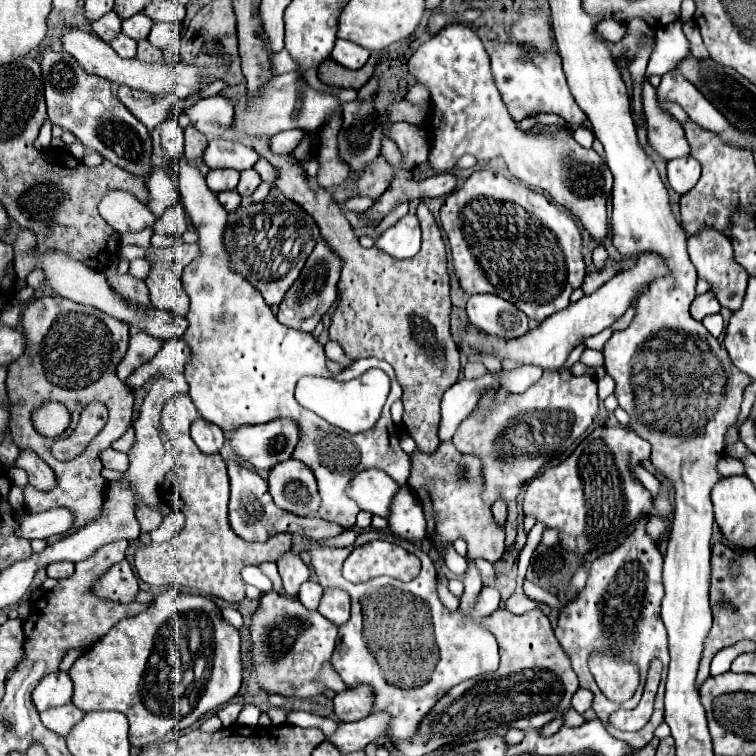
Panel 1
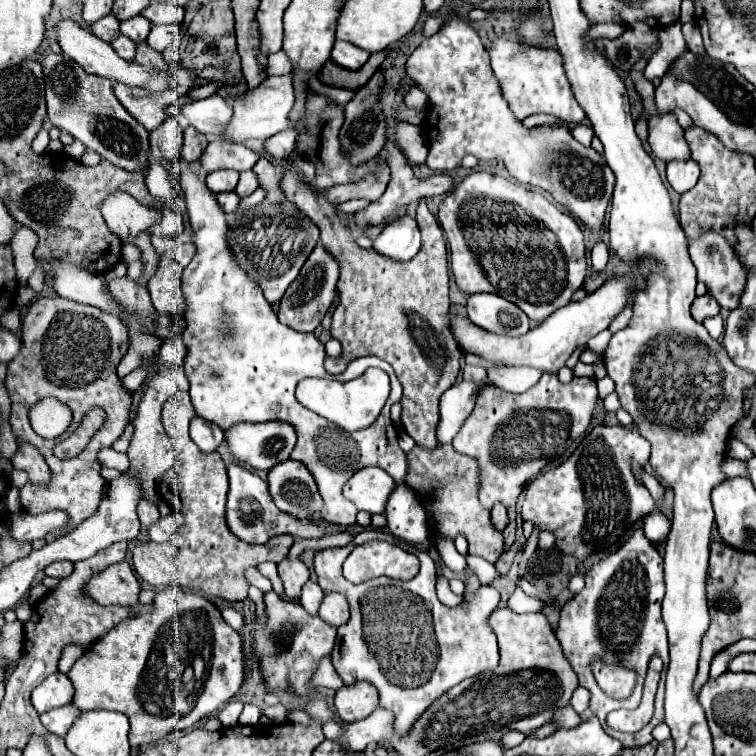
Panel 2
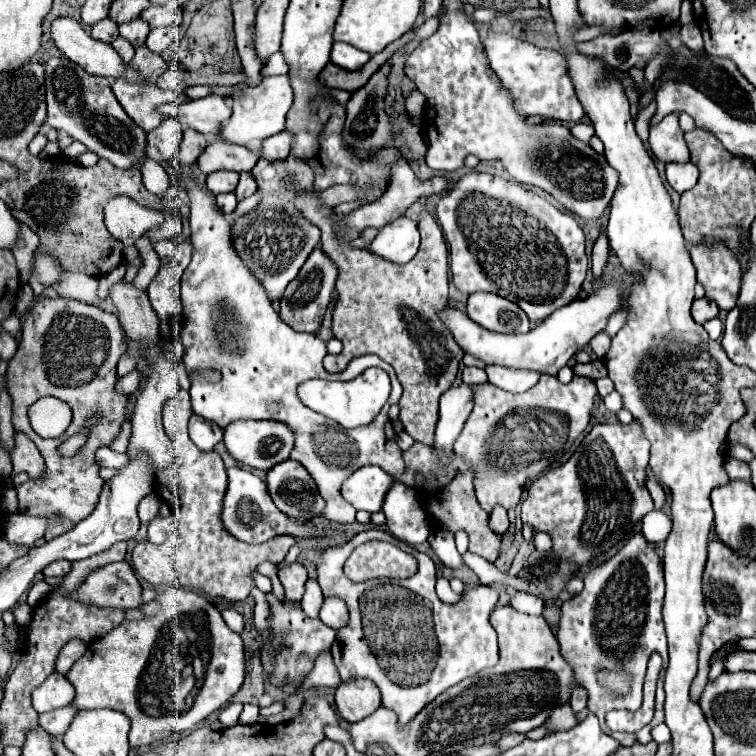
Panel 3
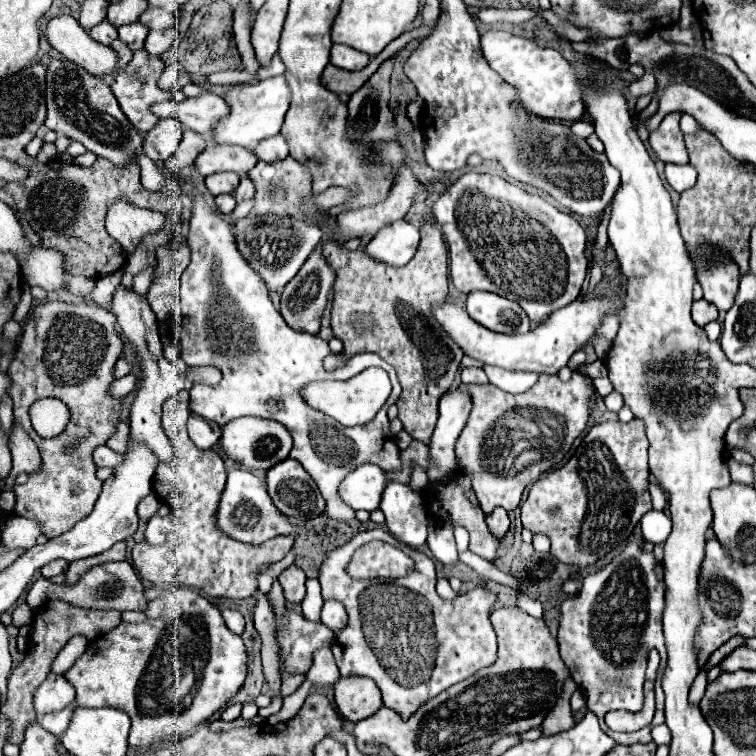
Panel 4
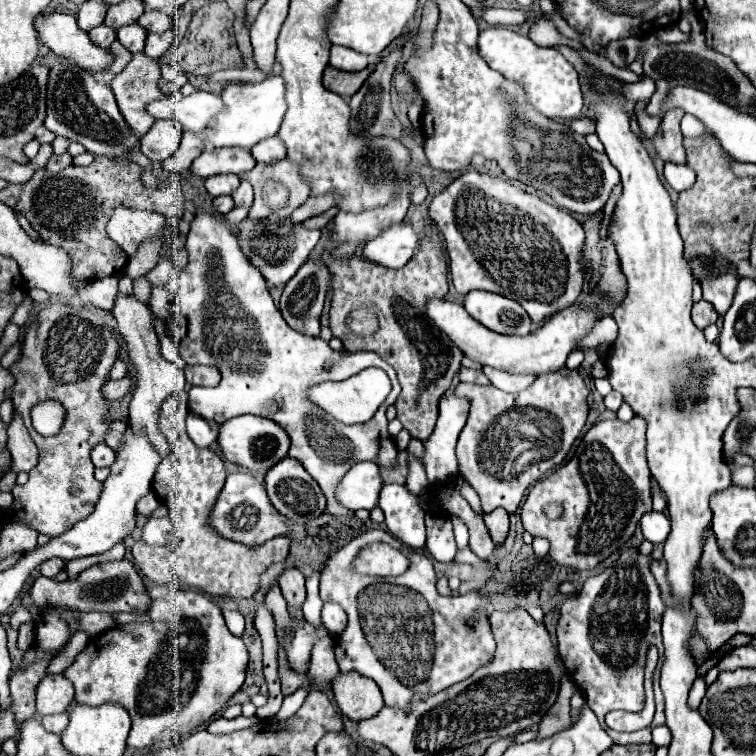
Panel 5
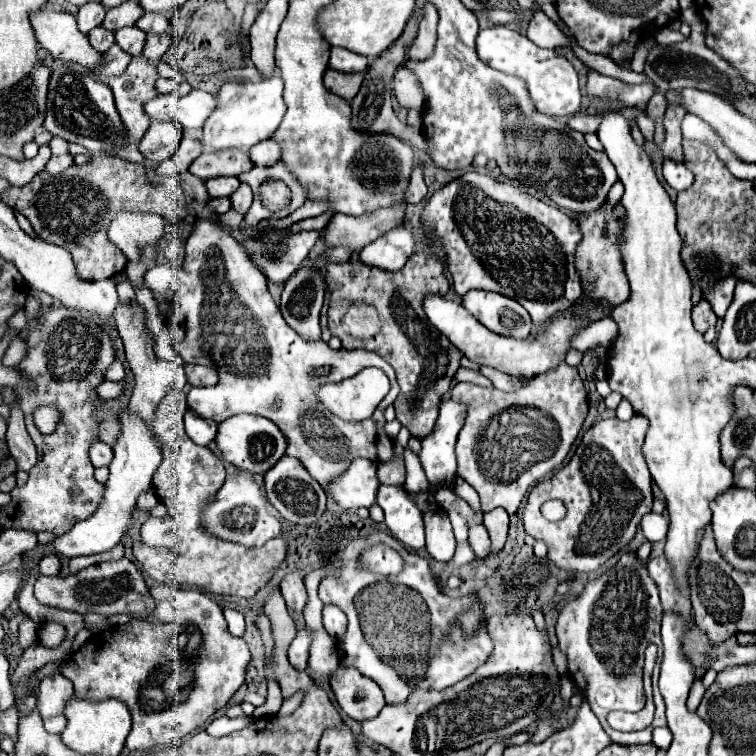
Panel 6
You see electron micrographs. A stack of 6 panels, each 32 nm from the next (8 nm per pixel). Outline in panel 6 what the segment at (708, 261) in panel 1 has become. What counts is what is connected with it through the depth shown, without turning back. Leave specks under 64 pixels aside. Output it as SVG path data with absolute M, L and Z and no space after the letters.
M724 278L718 284L714 284L712 288L708 288L706 292L706 300L710 302L714 314L722 320L728 306L734 300L734 288L736 288L736 278Z

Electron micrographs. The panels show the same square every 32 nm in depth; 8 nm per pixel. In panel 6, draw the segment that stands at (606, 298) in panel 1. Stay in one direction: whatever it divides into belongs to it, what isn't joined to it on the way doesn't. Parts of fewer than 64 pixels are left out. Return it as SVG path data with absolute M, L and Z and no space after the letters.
M424 296L424 312L430 320L430 324L444 334L468 360L476 362L476 364L484 364L484 366L492 366L500 372L506 372L510 376L536 376L542 372L548 372L552 368L556 368L558 364L564 362L564 356L568 352L568 342L570 338L584 328L584 320L576 314L566 314L566 316L558 316L554 318L548 328L544 328L544 332L536 334L530 340L514 340L514 338L506 338L506 336L498 336L494 332L490 332L486 326L482 326L462 304L454 302L454 300L446 300L442 296Z

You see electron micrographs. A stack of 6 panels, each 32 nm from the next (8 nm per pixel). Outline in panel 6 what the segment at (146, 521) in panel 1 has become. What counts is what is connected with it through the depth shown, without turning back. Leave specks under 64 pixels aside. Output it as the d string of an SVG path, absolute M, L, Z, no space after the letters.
M150 488L150 490L146 490L146 492L142 492L140 496L138 496L138 500L136 500L136 506L140 508L140 510L152 510L154 506L158 504L158 498L154 496L154 490Z

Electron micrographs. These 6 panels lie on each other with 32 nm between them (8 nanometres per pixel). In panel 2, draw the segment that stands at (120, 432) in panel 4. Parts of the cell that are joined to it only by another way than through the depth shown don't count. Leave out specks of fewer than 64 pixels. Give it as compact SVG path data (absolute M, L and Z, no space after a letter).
M128 424L126 430L124 430L124 434L112 444L112 448L118 450L118 452L126 452L126 450L128 450L128 444L130 444L130 438L132 438L132 432L134 432L134 430L132 430L132 426Z

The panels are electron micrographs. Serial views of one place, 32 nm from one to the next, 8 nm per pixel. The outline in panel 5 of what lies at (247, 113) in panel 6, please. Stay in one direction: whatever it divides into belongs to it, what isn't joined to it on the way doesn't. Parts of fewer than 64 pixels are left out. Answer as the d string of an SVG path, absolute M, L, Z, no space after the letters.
M268 76L258 84L226 84L220 98L224 102L224 110L218 112L204 130L204 144L206 148L224 148L224 146L238 146L250 150L260 140L274 136L282 124L286 114L286 100L284 100L284 80L282 76Z

